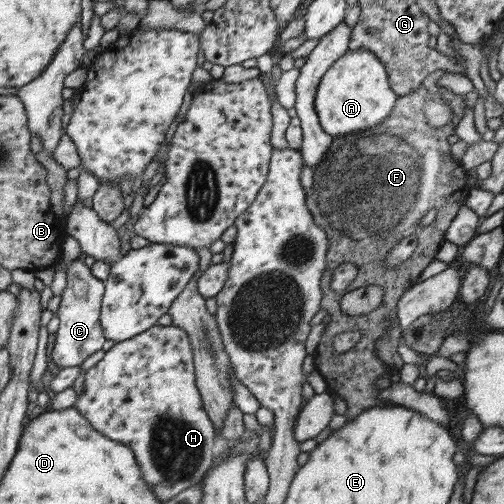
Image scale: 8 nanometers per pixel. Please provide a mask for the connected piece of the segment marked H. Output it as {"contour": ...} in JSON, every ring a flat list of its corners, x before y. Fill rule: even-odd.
{"contour":[[156,324,133,338,114,344,95,366,86,371,84,387,78,397,74,408,98,432,132,449,143,481,162,503,200,483,215,460,215,426,203,408,196,386,191,343,187,333,177,326]]}

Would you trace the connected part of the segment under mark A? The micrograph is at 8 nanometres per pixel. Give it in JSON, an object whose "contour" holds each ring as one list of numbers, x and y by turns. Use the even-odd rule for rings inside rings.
{"contour":[[348,49,328,67,318,83,315,109,321,127,330,136,359,133,385,119,399,96,392,90,383,62,372,51]]}

